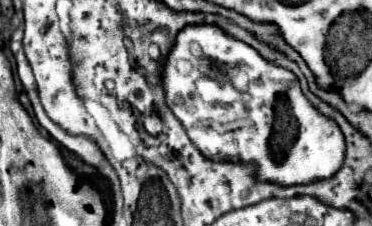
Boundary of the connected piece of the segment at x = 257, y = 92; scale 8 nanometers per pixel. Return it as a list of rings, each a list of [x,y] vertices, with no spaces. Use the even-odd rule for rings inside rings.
[[[187,26],[179,32],[177,44],[163,66],[165,98],[171,112],[183,124],[191,142],[211,162],[245,162],[255,166],[255,178],[279,186],[311,184],[331,178],[343,166],[345,138],[339,126],[319,114],[303,96],[293,72],[263,60],[251,46],[229,38],[217,26]],[[203,64],[225,64],[245,68],[251,76],[249,94],[253,96],[253,120],[241,114],[241,106],[203,104],[195,92]]]

